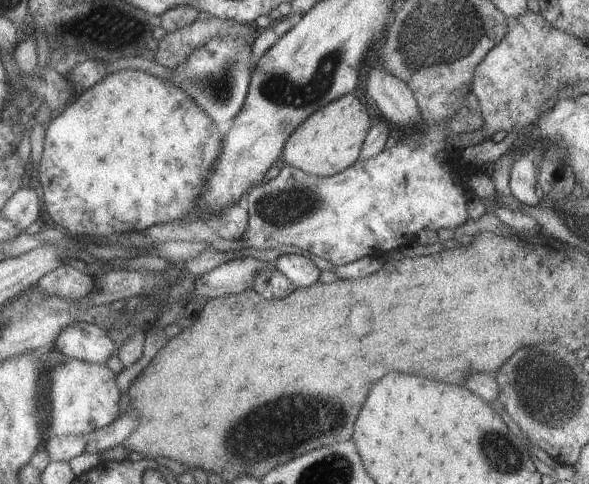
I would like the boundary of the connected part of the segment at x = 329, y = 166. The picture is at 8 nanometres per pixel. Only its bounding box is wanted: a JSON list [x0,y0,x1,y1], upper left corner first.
[281,92,372,177]

